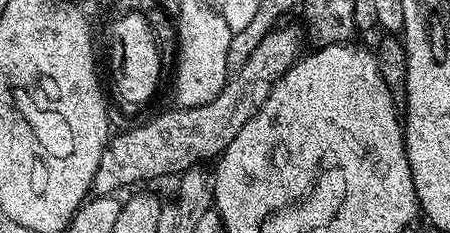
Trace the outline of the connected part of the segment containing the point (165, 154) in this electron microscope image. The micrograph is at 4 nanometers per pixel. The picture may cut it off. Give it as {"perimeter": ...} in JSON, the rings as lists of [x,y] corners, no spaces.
{"perimeter":[[[288,25],[273,29],[260,38],[243,65],[229,78],[212,102],[203,106],[172,108],[153,119],[119,135],[114,134],[105,146],[99,170],[93,180],[96,196],[110,196],[120,185],[133,185],[169,173],[179,175],[202,164],[203,160],[220,156],[263,107],[272,93],[272,83],[278,80],[299,59],[303,33]]]}

